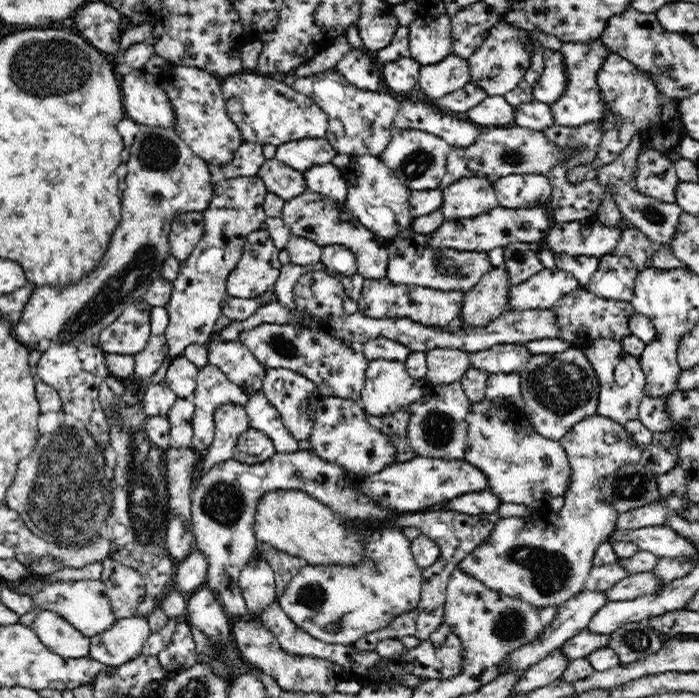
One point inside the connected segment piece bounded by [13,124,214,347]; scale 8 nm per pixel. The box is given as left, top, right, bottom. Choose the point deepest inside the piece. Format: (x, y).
(165, 179)

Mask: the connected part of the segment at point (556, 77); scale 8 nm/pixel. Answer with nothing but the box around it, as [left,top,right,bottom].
[533,48,565,105]

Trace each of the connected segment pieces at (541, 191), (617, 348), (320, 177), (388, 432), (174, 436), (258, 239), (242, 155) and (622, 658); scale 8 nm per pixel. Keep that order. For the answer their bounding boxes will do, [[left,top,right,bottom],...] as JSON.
[[494,174,552,209],[580,338,646,425],[303,162,348,203],[364,408,418,462],[166,398,195,447],[226,227,283,298],[222,141,265,179],[610,622,670,664]]

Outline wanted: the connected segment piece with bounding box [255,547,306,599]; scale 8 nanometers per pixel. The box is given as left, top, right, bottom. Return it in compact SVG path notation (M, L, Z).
M274 547L266 551L259 550L255 557L265 560L272 567L276 581L275 595L277 599L284 594L292 577L296 576L306 564L302 558L292 556Z

